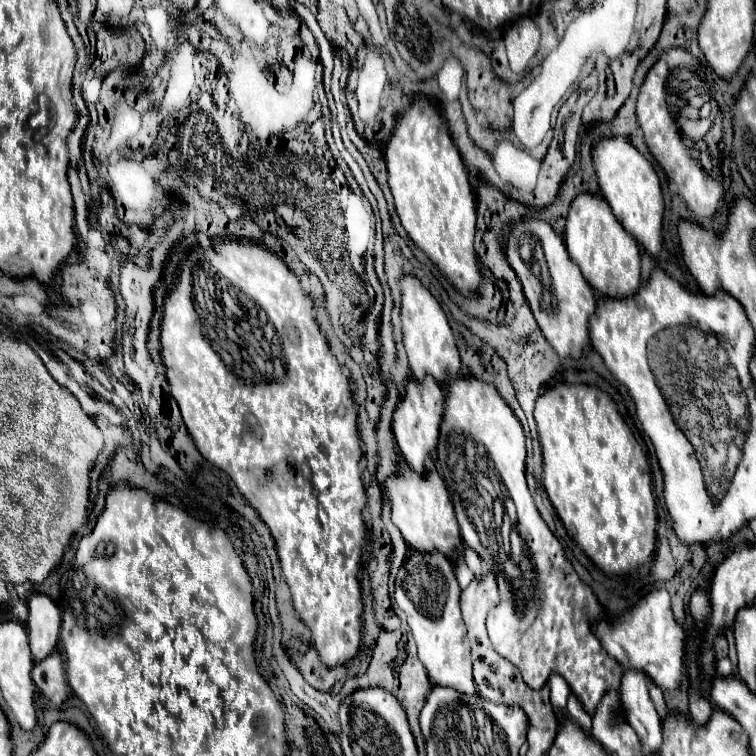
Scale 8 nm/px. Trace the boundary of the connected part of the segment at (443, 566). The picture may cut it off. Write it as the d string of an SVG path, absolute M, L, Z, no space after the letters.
M410 549L404 565L396 575L396 603L404 611L408 625L412 627L418 657L426 667L432 683L458 689L460 693L474 693L472 667L466 661L468 641L466 625L460 611L462 589L454 577L452 561L438 551L416 553Z

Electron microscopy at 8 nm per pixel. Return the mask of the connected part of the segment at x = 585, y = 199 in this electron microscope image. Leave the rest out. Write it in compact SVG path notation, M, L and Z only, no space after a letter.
M594 193L574 197L564 229L564 243L584 279L606 297L624 299L640 289L640 247L638 241L618 225L608 203Z

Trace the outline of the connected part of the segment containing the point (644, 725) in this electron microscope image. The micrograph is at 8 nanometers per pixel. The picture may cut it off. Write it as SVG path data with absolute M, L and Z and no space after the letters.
M634 669L624 671L620 695L622 695L626 719L638 733L640 741L644 741L644 749L648 749L648 753L658 753L662 745L660 717L654 709L654 703L650 701L644 673Z

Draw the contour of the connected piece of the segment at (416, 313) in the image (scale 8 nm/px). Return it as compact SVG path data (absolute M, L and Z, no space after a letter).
M400 275L398 285L402 291L402 313L400 313L400 325L402 325L402 337L404 347L410 359L410 371L412 375L422 381L424 375L432 375L438 383L448 383L450 377L458 375L462 371L460 353L452 335L452 329L448 325L446 313L442 311L440 303L434 299L434 295L420 283L414 275Z

